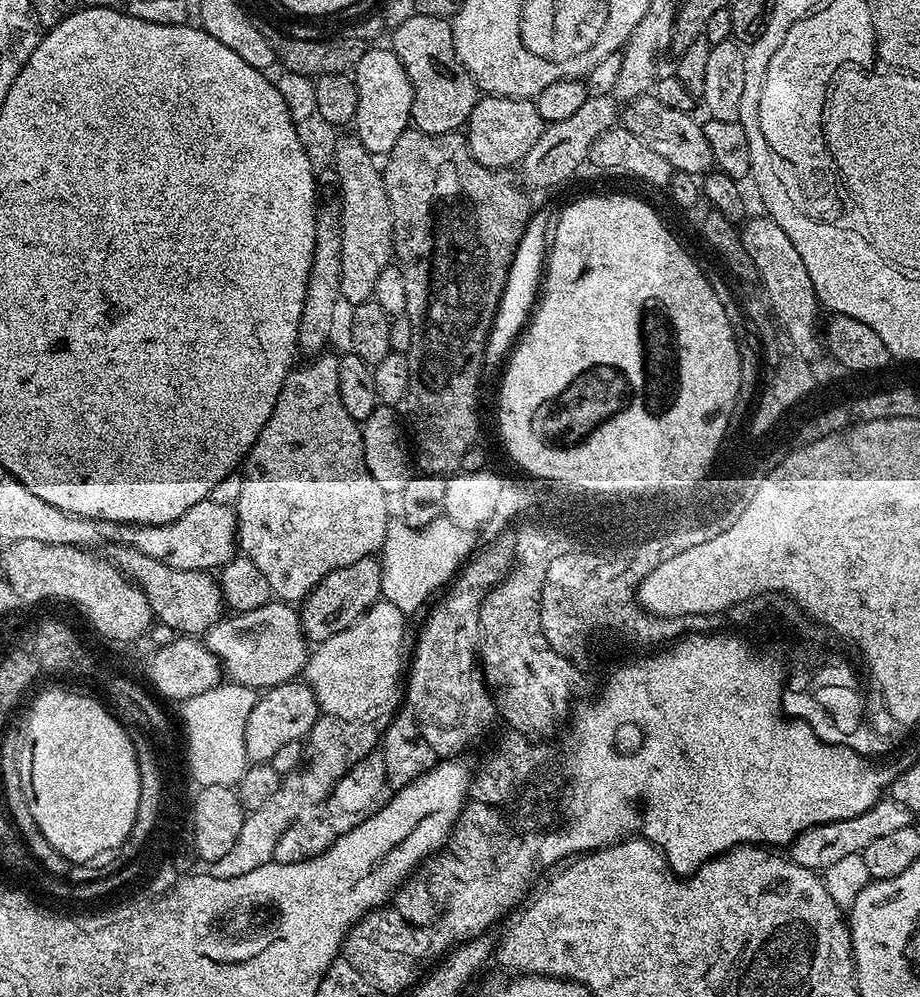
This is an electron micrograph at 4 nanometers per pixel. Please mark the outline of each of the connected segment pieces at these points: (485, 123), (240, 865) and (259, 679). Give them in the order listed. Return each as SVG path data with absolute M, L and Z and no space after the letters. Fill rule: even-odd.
M484 94L477 99L466 125L468 149L473 158L482 162L482 166L512 170L523 162L526 154L530 154L530 146L538 142L545 127L544 119L531 99Z
M321 715L317 719L315 726L306 737L304 744L304 758L299 766L293 772L283 773L278 791L276 791L260 809L245 815L242 822L242 831L238 833L234 846L230 846L230 854L222 854L212 865L212 874L214 878L239 878L242 874L250 874L250 870L258 870L258 866L273 863L275 847L278 840L293 824L303 821L311 808L318 809L325 803L327 797L331 794L332 787L355 763L362 762L363 759L374 751L377 751L378 745L382 740L382 732L378 727L375 728L372 722L357 722L354 720L339 720L336 716Z
M275 598L249 612L238 612L220 619L203 633L202 639L220 659L231 683L255 690L267 690L295 681L303 673L310 655L310 644L300 625L299 611L291 603Z

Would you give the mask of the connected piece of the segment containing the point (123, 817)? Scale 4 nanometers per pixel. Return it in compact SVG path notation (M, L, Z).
M48 688L36 696L32 709L28 712L28 725L24 728L24 744L32 748L32 780L30 776L30 814L34 814L34 822L38 822L38 830L46 834L46 842L58 850L73 865L84 864L111 848L116 848L127 841L132 833L134 818L138 814L138 798L140 797L140 763L136 760L136 745L127 729L111 711L109 713L92 696L83 696L80 692L67 692L64 688Z

